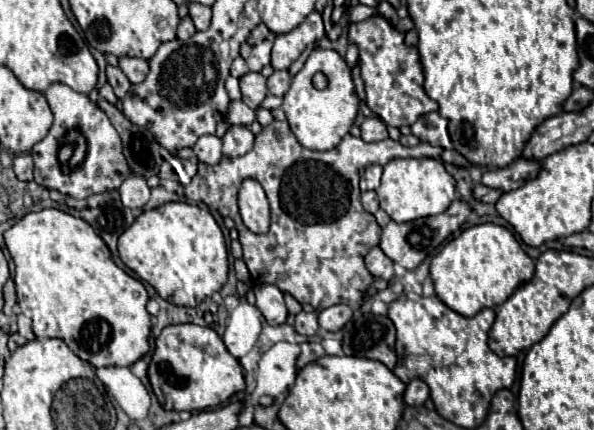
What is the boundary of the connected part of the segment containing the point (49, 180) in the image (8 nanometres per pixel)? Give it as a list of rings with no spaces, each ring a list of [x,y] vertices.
[[[53,83],[45,91],[45,99],[53,113],[53,125],[31,153],[35,163],[35,183],[75,199],[87,199],[95,193],[119,189],[131,175],[131,169],[125,161],[119,133],[107,115],[91,103],[87,95],[73,91],[63,83]]]

